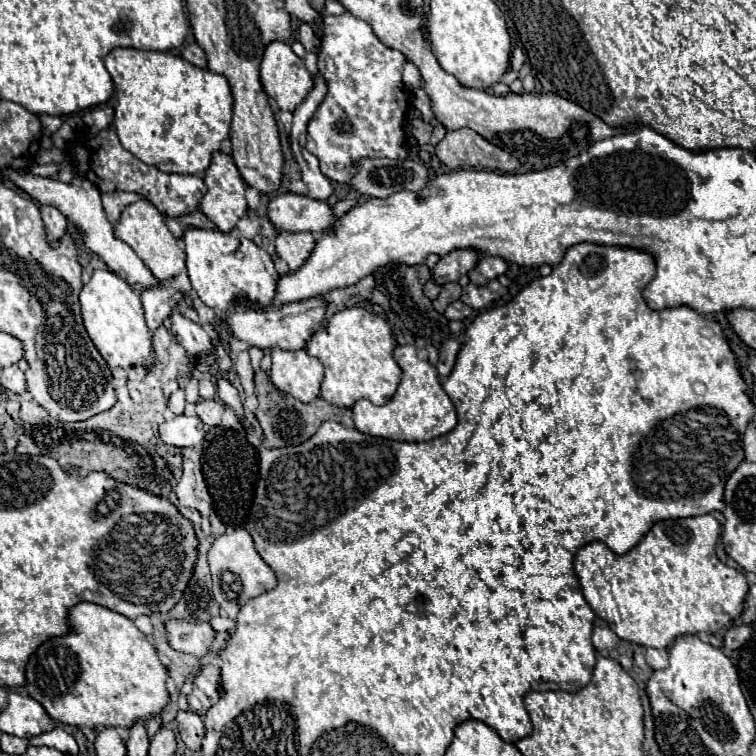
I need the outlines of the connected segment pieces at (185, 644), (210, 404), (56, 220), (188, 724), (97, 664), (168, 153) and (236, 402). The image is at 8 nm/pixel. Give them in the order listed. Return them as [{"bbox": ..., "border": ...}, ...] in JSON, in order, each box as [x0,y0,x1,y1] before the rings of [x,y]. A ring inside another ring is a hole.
[{"bbox":[166,620,216,656],"border":[[[170,620],[166,622],[168,630],[168,642],[174,650],[192,654],[192,656],[206,656],[210,652],[210,646],[216,638],[216,632],[210,624],[192,624],[182,620]]]},{"bbox":[194,400,226,426],"border":[[[200,400],[194,406],[194,412],[206,426],[218,426],[222,420],[222,414],[226,412],[226,406],[218,400]]]},{"bbox":[40,206,68,246],"border":[[[40,206],[40,212],[42,212],[48,244],[56,246],[56,242],[60,242],[60,238],[68,232],[66,218],[56,208],[52,208],[52,206]]]},{"bbox":[176,712,206,752],"border":[[[178,712],[176,722],[178,722],[180,738],[184,740],[184,744],[186,744],[190,750],[194,750],[194,752],[200,750],[202,738],[204,738],[204,734],[206,734],[202,716],[198,716],[198,714],[194,714],[194,712]]]},{"bbox":[26,602,168,728],"border":[[[80,602],[80,604],[76,604],[76,606],[72,608],[72,612],[70,612],[70,616],[68,616],[68,624],[70,624],[70,632],[68,632],[66,636],[50,638],[48,642],[44,642],[44,644],[30,656],[28,666],[26,666],[26,690],[28,690],[28,694],[30,694],[32,698],[36,698],[36,700],[44,706],[44,710],[46,710],[54,720],[58,720],[58,722],[62,722],[62,724],[78,726],[78,728],[84,728],[84,726],[88,726],[88,728],[96,728],[96,726],[104,726],[104,728],[118,728],[118,726],[130,728],[130,726],[134,726],[134,724],[138,724],[138,722],[146,722],[146,720],[150,720],[152,716],[156,716],[156,714],[162,712],[162,708],[164,708],[166,702],[168,702],[168,692],[166,692],[166,686],[164,686],[164,682],[166,682],[166,678],[168,678],[168,672],[166,672],[166,668],[162,666],[162,662],[160,662],[160,658],[158,658],[154,646],[152,646],[152,644],[148,642],[148,638],[134,626],[134,622],[132,622],[130,618],[126,618],[126,616],[122,616],[122,614],[118,614],[118,612],[112,612],[112,610],[104,608],[104,606],[98,606],[98,604]]]},{"bbox":[104,48,232,174],"border":[[[114,48],[104,58],[106,70],[116,86],[116,134],[122,146],[140,158],[148,166],[156,166],[162,172],[176,174],[202,174],[212,160],[212,154],[220,150],[222,140],[228,138],[232,122],[232,94],[228,80],[222,74],[192,66],[182,56],[170,52],[148,52],[136,48]]]},{"bbox":[218,380,242,416],"border":[[[218,380],[218,396],[220,396],[220,400],[222,400],[228,408],[232,408],[238,416],[242,416],[242,402],[240,402],[238,390],[236,390],[230,382]]]}]

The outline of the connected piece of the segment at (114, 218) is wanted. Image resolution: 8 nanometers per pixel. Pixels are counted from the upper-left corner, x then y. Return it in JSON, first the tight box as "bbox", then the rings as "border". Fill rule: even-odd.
{"bbox":[102,192,146,224],"border":[[[108,192],[102,194],[102,206],[108,214],[108,220],[112,224],[116,224],[120,220],[120,214],[124,210],[124,206],[138,202],[138,200],[146,200],[142,194],[134,194],[134,192]]]}

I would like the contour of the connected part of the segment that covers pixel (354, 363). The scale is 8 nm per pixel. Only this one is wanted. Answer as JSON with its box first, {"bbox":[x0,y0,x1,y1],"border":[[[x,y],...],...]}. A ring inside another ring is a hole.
{"bbox":[306,306,402,408],"border":[[[360,306],[336,312],[328,320],[326,328],[316,332],[306,346],[308,354],[316,356],[324,366],[320,398],[344,408],[352,408],[360,398],[366,398],[376,406],[386,404],[396,392],[402,374],[400,366],[392,358],[394,348],[396,338],[392,328],[378,314],[368,312]]]}

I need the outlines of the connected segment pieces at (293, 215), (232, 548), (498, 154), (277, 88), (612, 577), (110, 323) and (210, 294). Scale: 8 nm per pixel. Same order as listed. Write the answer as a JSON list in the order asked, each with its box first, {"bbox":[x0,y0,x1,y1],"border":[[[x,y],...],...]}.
[{"bbox":[268,194,336,234],"border":[[[280,194],[268,202],[268,218],[278,230],[322,234],[336,222],[326,202],[316,202],[300,194]]]},{"bbox":[210,528,276,620],"border":[[[232,528],[226,534],[218,536],[210,554],[210,570],[212,570],[212,594],[220,608],[236,620],[240,606],[248,602],[250,598],[256,598],[272,588],[276,588],[276,574],[274,570],[260,558],[260,554],[254,548],[252,536],[244,528]]]},{"bbox":[436,128,520,172],"border":[[[460,128],[446,132],[444,140],[436,146],[436,156],[448,168],[482,168],[512,172],[520,168],[520,160],[510,152],[480,138],[472,128]]]},{"bbox":[260,40,314,112],"border":[[[280,40],[266,46],[260,80],[266,94],[270,94],[284,112],[296,110],[314,86],[312,76],[304,68],[304,60],[292,52],[290,44]]]},{"bbox":[576,514,748,648],"border":[[[704,514],[656,522],[644,540],[622,556],[614,554],[608,546],[604,546],[604,542],[590,542],[576,554],[576,574],[580,578],[584,598],[592,610],[608,622],[610,630],[626,642],[666,648],[684,634],[716,632],[742,614],[744,596],[748,592],[744,572],[722,564],[714,554],[718,536],[718,520],[712,514]]]},{"bbox":[80,270,154,366],"border":[[[94,270],[90,282],[80,290],[80,312],[88,336],[108,362],[108,366],[154,366],[152,334],[144,322],[144,308],[140,294],[130,288],[126,280],[110,270]]]},{"bbox":[182,226,278,314],"border":[[[188,226],[182,240],[186,252],[188,278],[192,282],[192,288],[206,306],[222,314],[230,310],[232,302],[238,296],[248,298],[258,308],[268,308],[272,304],[278,280],[274,262],[252,240],[240,236],[236,228],[232,232],[220,232],[220,230],[200,230]]]}]

